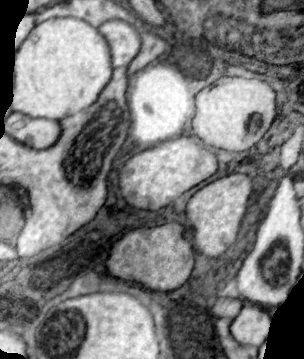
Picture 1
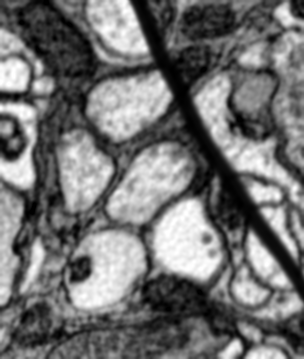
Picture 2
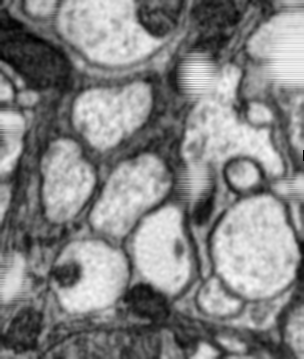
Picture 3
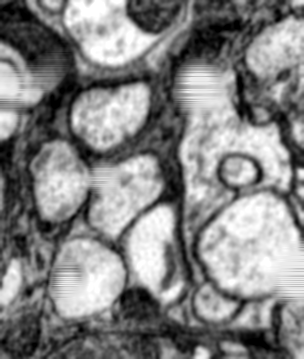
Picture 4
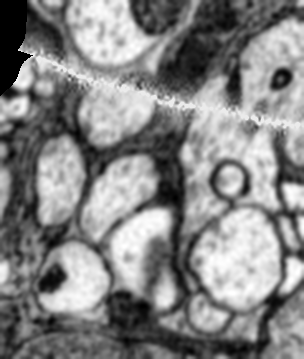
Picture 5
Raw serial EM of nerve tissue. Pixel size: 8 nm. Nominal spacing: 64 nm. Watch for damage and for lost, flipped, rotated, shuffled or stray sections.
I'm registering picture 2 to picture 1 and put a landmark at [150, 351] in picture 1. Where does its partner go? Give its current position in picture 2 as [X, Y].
[100, 13]

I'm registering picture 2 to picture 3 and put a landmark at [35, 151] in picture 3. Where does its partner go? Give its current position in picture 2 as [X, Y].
[42, 145]

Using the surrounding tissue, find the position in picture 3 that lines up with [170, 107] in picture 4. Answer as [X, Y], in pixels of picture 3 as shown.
[166, 109]

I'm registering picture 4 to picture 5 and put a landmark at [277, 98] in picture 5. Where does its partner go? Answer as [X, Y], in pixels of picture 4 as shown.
[284, 90]

